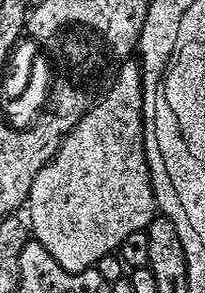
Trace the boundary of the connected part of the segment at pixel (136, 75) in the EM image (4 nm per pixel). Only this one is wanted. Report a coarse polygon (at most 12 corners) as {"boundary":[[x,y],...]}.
{"boundary":[[141,67],[68,127],[29,193],[67,272],[158,213]]}

